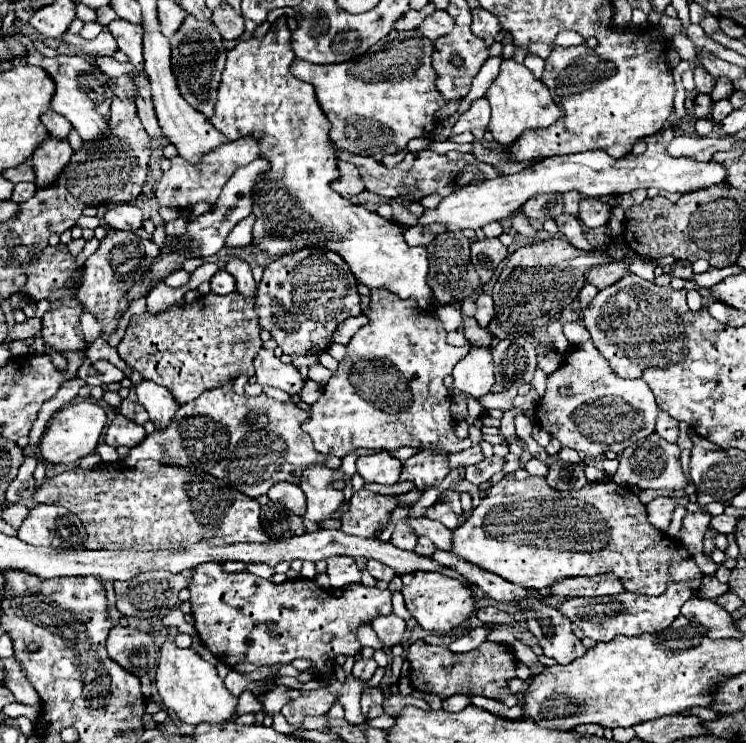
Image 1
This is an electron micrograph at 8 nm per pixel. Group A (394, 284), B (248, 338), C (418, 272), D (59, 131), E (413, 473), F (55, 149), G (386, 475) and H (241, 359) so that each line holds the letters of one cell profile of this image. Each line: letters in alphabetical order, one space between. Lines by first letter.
A C
B H
D
E
F
G

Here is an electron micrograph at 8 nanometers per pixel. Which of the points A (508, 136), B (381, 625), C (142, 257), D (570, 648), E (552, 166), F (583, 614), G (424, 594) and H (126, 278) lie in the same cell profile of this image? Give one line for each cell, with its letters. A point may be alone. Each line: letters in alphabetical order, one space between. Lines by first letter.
A
B
C H
D
E
F
G

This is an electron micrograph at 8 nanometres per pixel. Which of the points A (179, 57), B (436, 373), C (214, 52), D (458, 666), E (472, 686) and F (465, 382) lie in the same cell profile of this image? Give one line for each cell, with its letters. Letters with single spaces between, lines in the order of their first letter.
A C
B
D E
F

